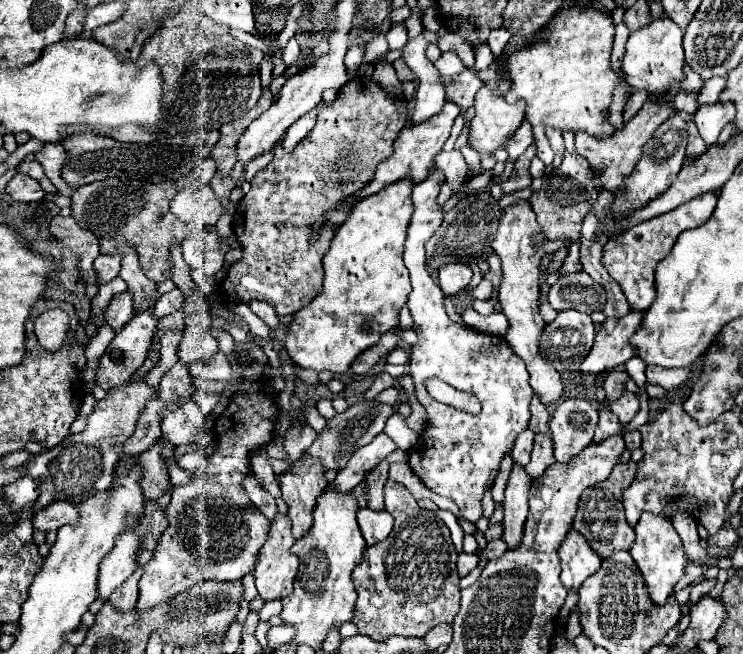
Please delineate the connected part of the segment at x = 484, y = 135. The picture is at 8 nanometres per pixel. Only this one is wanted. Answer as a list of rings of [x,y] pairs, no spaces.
[[[499,66],[499,84],[497,84],[497,88],[491,90],[491,86],[483,84],[481,90],[477,92],[477,96],[475,96],[475,116],[471,120],[471,136],[469,136],[469,144],[475,150],[485,150],[485,152],[491,154],[493,150],[497,150],[503,144],[503,140],[507,136],[511,136],[519,128],[521,120],[525,118],[525,104],[507,104],[505,102],[503,92],[507,88],[511,88],[511,80],[509,80],[505,68]]]

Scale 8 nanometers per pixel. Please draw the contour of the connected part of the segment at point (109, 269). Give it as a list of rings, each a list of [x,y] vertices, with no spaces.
[[[97,256],[95,258],[95,272],[97,272],[97,278],[99,278],[99,284],[107,284],[111,282],[113,278],[119,276],[119,256]]]

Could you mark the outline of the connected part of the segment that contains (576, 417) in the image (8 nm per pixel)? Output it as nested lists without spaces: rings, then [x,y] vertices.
[[[565,398],[549,422],[555,446],[555,460],[567,462],[593,442],[597,410],[581,398]]]

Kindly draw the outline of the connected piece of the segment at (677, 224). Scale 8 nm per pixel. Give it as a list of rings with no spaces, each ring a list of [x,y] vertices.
[[[705,192],[675,210],[655,216],[651,220],[641,222],[639,226],[627,230],[619,238],[609,240],[603,246],[603,266],[609,272],[613,280],[619,282],[621,290],[627,296],[627,302],[631,310],[647,310],[651,306],[651,300],[655,300],[655,264],[667,256],[667,250],[671,250],[671,244],[675,244],[677,236],[687,228],[697,228],[709,220],[713,214],[713,208],[717,204],[715,192]]]

